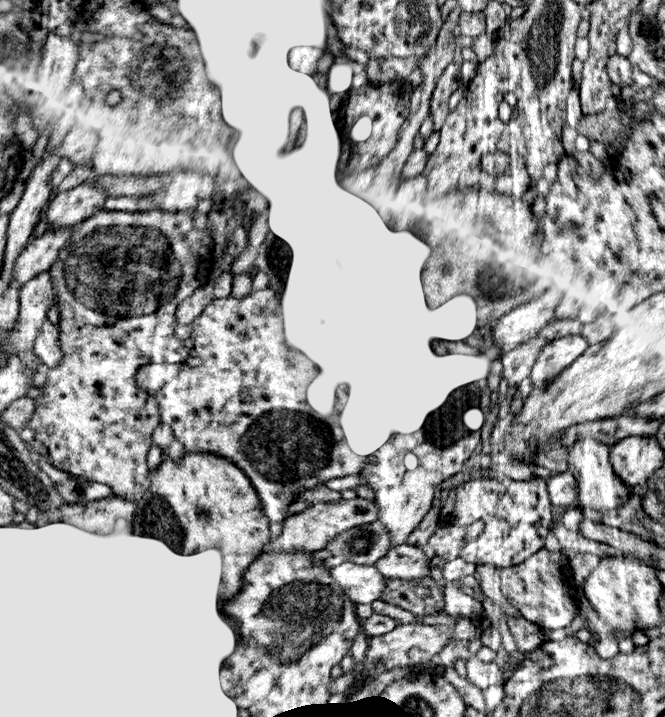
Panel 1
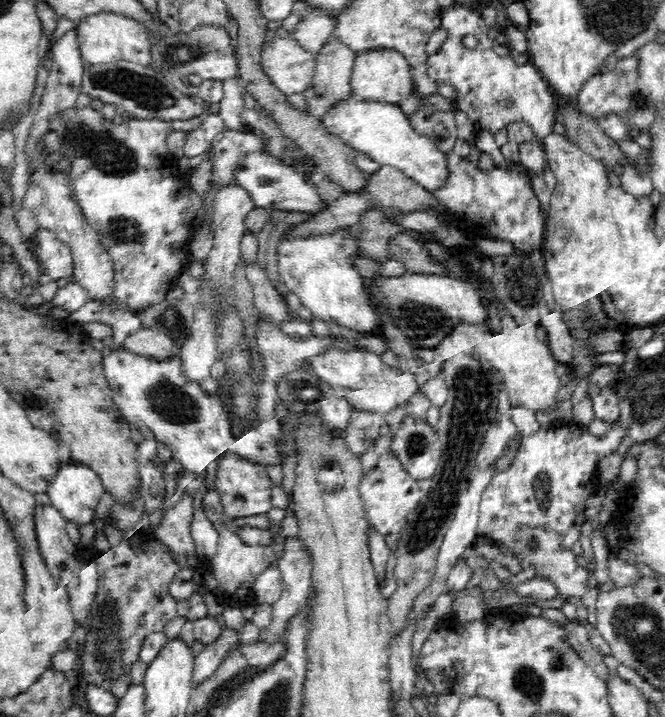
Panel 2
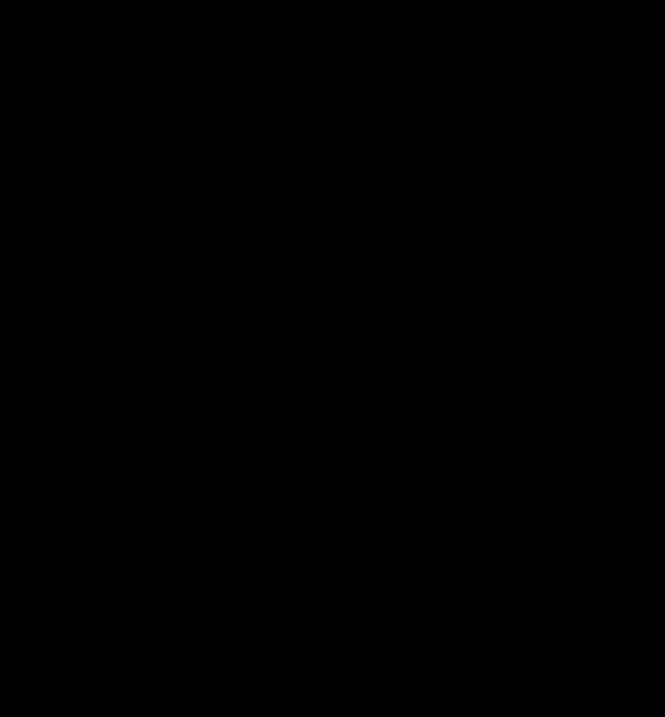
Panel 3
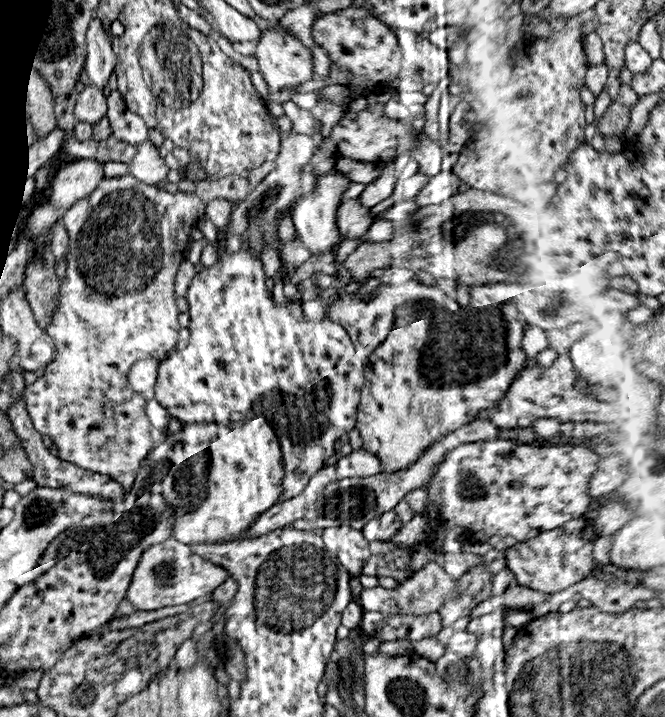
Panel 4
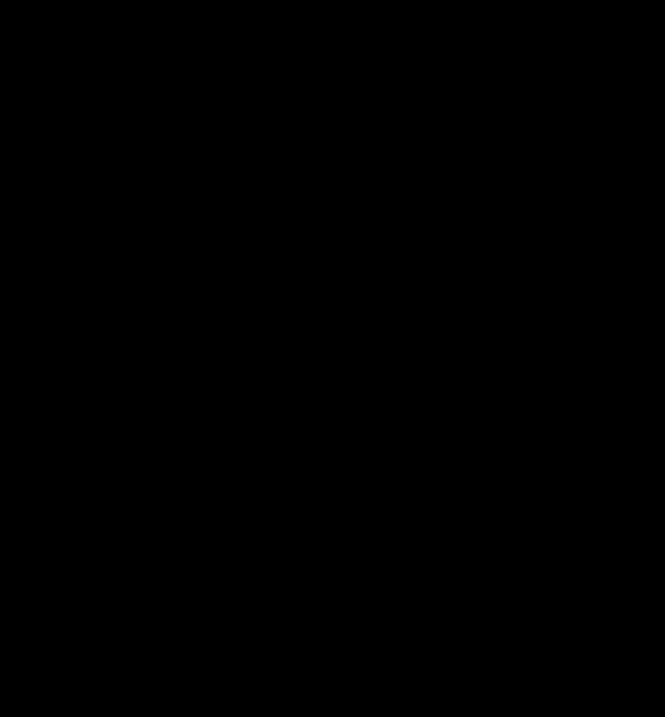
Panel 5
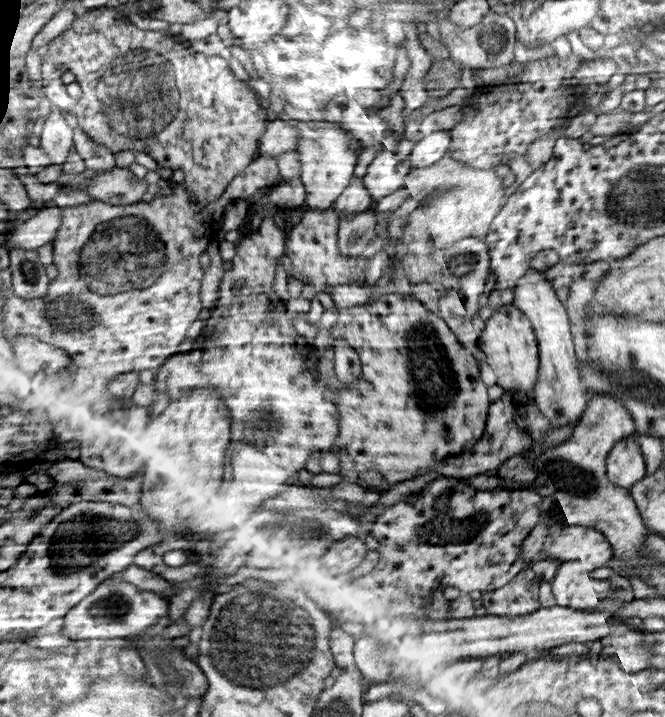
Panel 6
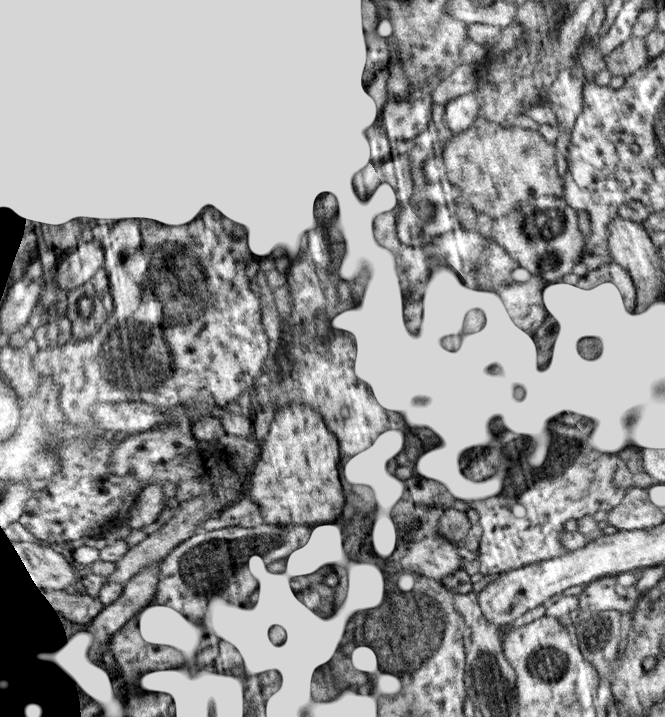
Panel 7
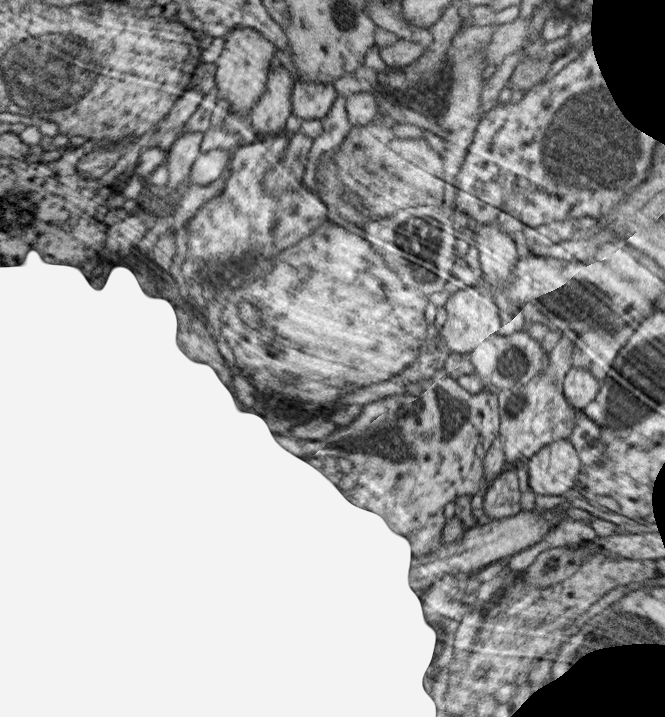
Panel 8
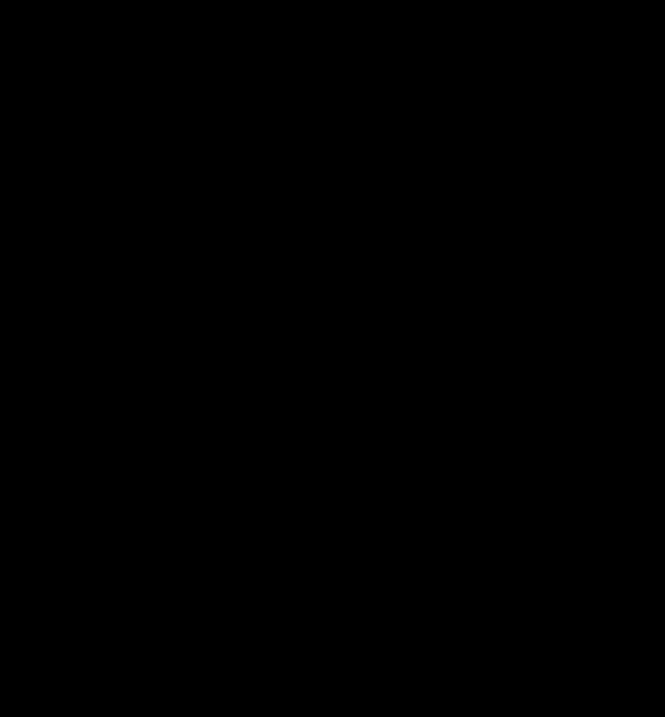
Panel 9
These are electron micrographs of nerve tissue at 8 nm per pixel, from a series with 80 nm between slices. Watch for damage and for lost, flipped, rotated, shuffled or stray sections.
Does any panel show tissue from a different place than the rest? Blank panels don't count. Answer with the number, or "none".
2

